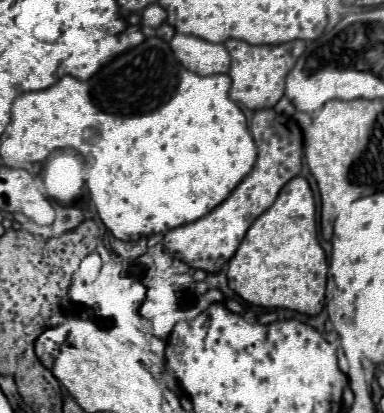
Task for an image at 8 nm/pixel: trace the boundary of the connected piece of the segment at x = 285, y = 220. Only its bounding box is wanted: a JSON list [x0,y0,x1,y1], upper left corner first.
[228,177,328,315]

